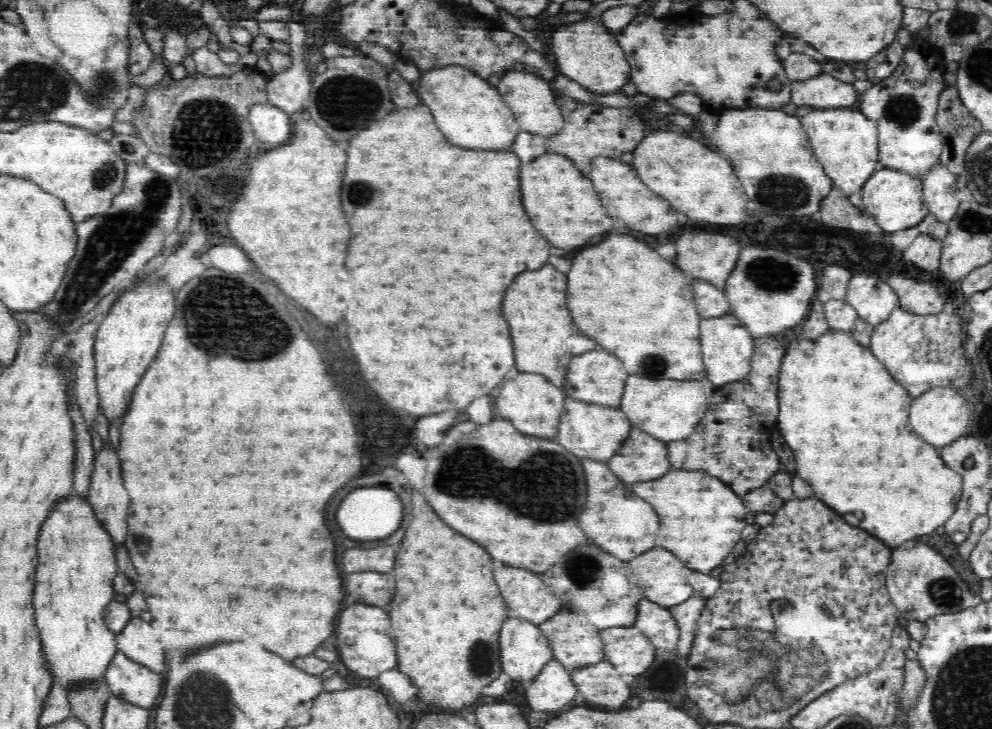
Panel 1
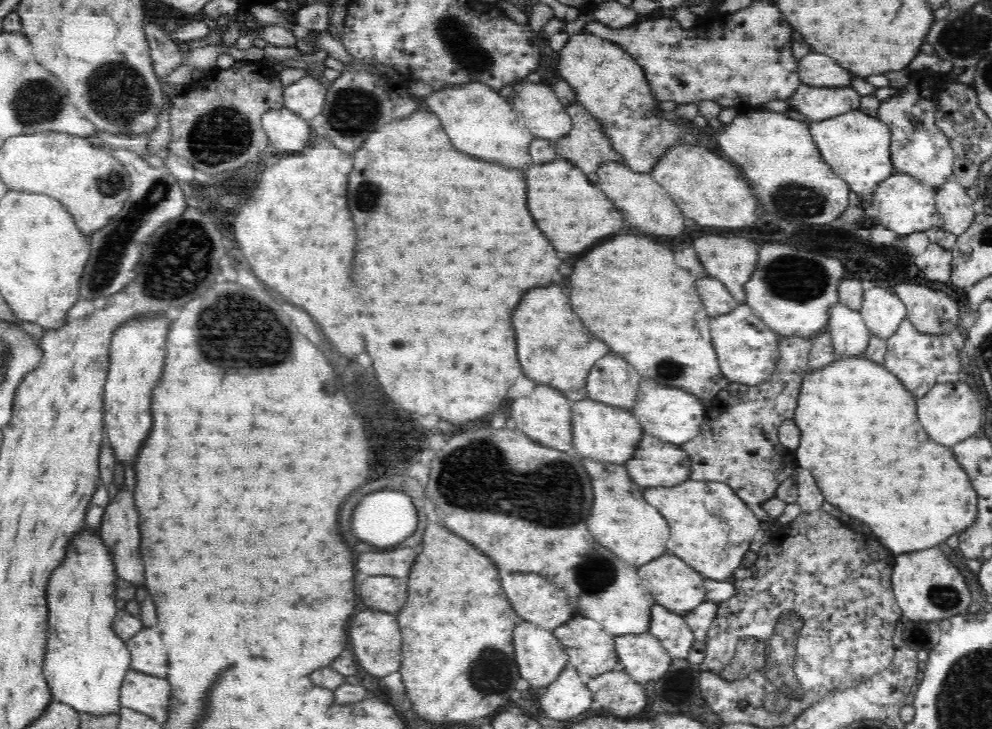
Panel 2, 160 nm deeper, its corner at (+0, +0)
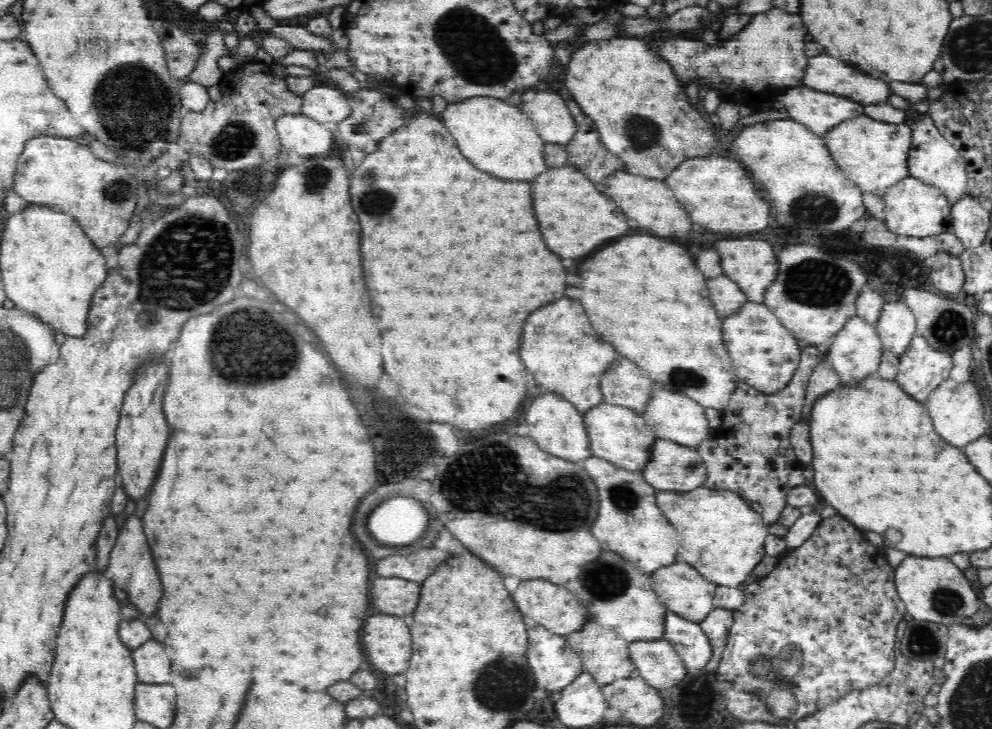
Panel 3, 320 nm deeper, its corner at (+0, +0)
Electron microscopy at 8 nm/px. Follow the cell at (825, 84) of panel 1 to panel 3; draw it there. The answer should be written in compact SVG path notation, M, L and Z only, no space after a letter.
M803 84L777 98L784 104L790 119L806 126L813 134L823 137L835 125L852 117L863 116L864 105L849 97L818 92Z

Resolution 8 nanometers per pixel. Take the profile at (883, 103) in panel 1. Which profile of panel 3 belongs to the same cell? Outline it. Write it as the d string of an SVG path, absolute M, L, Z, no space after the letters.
M922 116L922 118L924 120L918 124L912 124L910 120L906 120L906 125L904 125L911 132L910 148L908 148L906 156L908 172L922 183L940 189L952 205L954 202L958 202L962 196L969 194L966 162L960 156L960 152L938 131L933 118L928 118L928 116Z

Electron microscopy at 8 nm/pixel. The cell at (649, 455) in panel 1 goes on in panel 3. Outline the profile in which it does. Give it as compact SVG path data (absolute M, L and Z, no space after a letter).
M656 438L640 473L657 491L690 492L704 487L706 467L695 448Z

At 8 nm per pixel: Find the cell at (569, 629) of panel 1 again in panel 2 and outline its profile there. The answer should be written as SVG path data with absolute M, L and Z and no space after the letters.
M572 617L570 621L551 630L551 634L558 639L564 652L567 653L568 664L585 678L598 676L608 669L619 668L619 660L614 660L614 638L602 630L602 626L588 618Z

